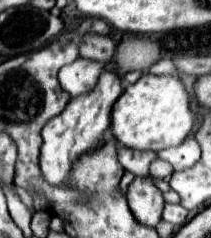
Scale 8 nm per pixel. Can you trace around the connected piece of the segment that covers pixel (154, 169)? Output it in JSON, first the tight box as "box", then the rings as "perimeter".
{"box":[149,158,173,178],"perimeter":[[[155,158],[155,160],[151,162],[151,166],[149,166],[149,174],[151,174],[153,178],[165,178],[165,176],[173,174],[173,168],[169,168],[165,160]]]}

